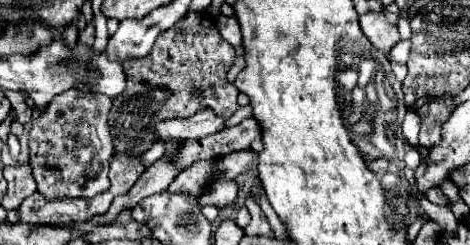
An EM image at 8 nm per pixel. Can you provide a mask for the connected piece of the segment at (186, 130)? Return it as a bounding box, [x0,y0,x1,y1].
[155,109,223,141]

